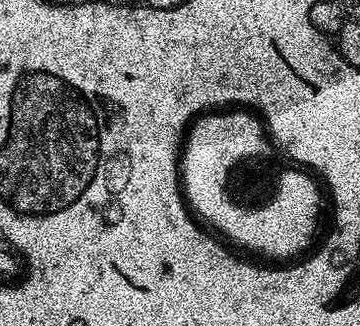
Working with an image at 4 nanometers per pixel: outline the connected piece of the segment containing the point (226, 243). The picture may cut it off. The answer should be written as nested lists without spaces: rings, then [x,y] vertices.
[[[229,98],[209,102],[191,111],[189,118],[181,122],[181,134],[177,134],[177,154],[173,154],[173,182],[177,185],[177,202],[181,202],[181,210],[185,210],[185,218],[193,222],[193,230],[197,230],[197,234],[205,234],[205,238],[209,238],[209,242],[213,242],[217,250],[229,254],[233,262],[241,262],[241,266],[249,266],[258,272],[270,270],[272,274],[277,274],[280,270],[297,270],[297,266],[305,266],[305,262],[313,262],[313,258],[317,258],[317,254],[321,254],[321,250],[329,246],[329,238],[337,234],[337,194],[333,194],[333,182],[329,182],[329,177],[322,170],[317,170],[313,162],[305,162],[302,158],[297,158],[297,154],[289,154],[289,146],[285,146],[285,142],[277,138],[277,133],[273,130],[273,122],[269,122],[269,114],[265,114],[265,110],[257,106],[257,102]]]

